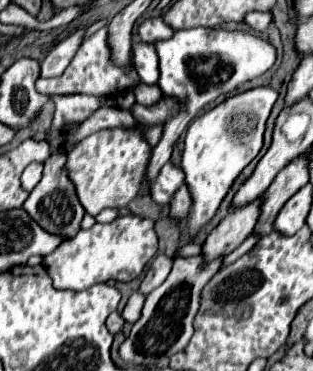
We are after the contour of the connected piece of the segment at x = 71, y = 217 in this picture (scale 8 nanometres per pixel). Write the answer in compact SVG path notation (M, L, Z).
M52 155L46 163L44 163L44 175L40 179L40 183L30 191L28 199L24 201L24 209L30 213L30 217L48 233L54 235L62 235L62 237L74 237L80 231L80 221L86 215L84 207L80 205L74 185L68 179L68 173L64 169L66 163L66 155Z

